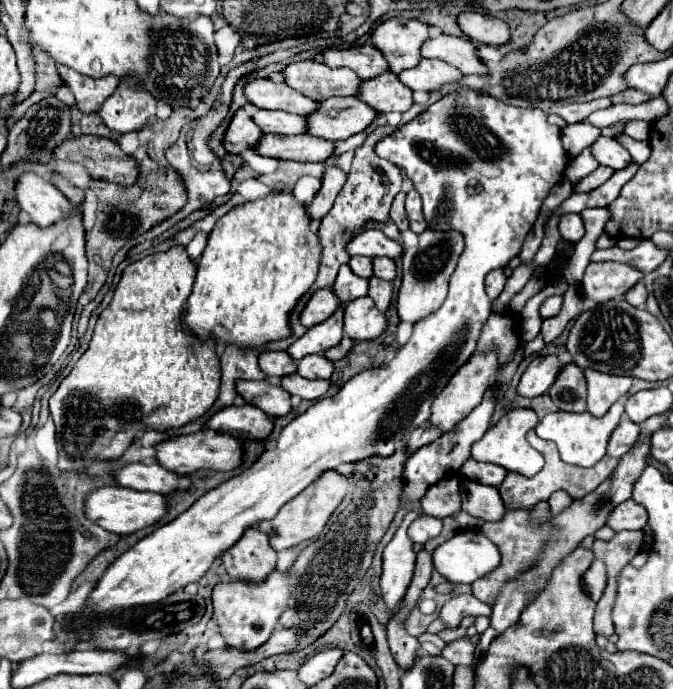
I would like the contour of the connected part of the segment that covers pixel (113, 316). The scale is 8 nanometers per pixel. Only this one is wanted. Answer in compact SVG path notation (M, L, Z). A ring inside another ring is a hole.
M184 246L146 256L124 270L108 310L96 322L88 350L50 398L60 472L80 472L94 462L118 460L140 428L176 430L212 408L220 388L216 344L194 346L182 318L194 276L196 266Z

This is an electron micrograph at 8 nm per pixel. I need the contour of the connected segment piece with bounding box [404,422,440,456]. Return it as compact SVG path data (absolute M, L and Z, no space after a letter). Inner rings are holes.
M430 422L422 424L422 426L420 426L418 430L414 430L414 432L410 434L410 438L404 442L404 446L406 446L406 450L408 450L408 456L412 456L418 448L434 442L438 436L440 436L440 434L438 434L436 430L430 430Z

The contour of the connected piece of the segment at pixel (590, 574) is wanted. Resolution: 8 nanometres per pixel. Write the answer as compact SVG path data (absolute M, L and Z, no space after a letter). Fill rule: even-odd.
M594 560L590 570L584 574L584 588L594 602L600 600L600 596L604 594L604 588L606 588L606 568L602 566L602 562Z

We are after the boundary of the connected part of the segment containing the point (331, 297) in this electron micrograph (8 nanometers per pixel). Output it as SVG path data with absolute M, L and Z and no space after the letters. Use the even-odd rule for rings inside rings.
M322 288L322 290L316 290L312 294L312 298L308 300L300 320L304 326L310 328L310 326L316 326L316 324L324 322L326 318L330 318L330 314L334 314L338 308L340 308L340 300L334 294L334 290Z

